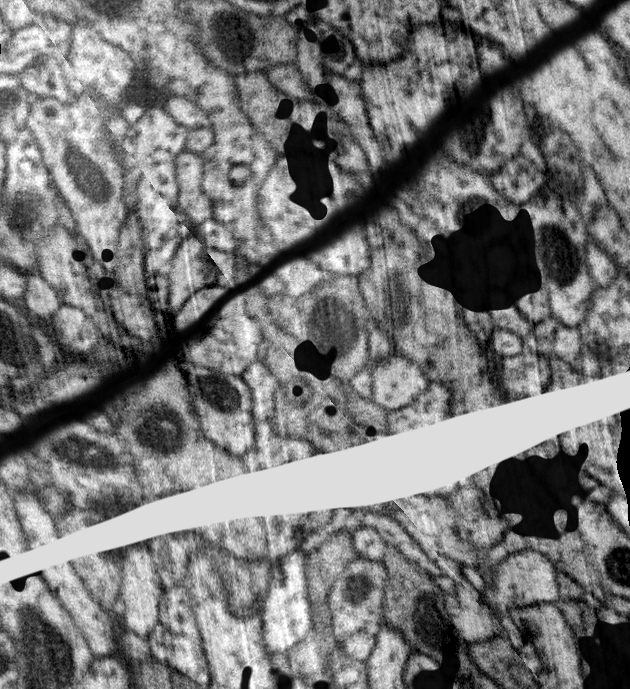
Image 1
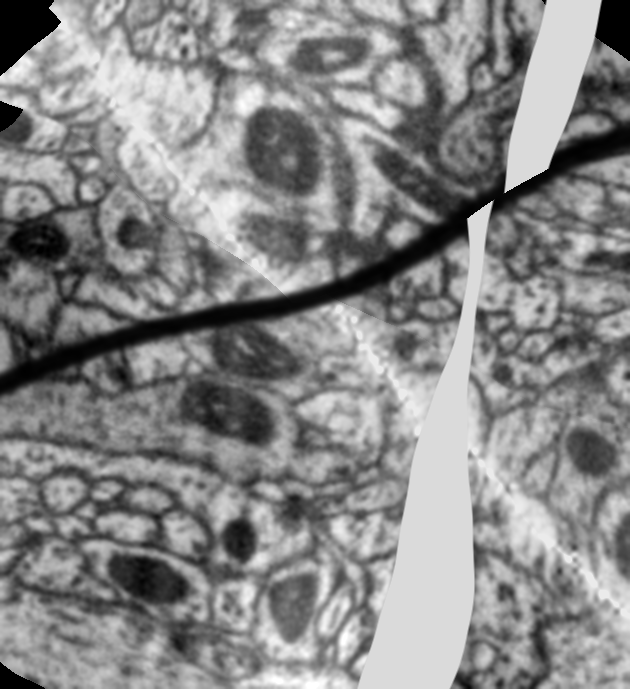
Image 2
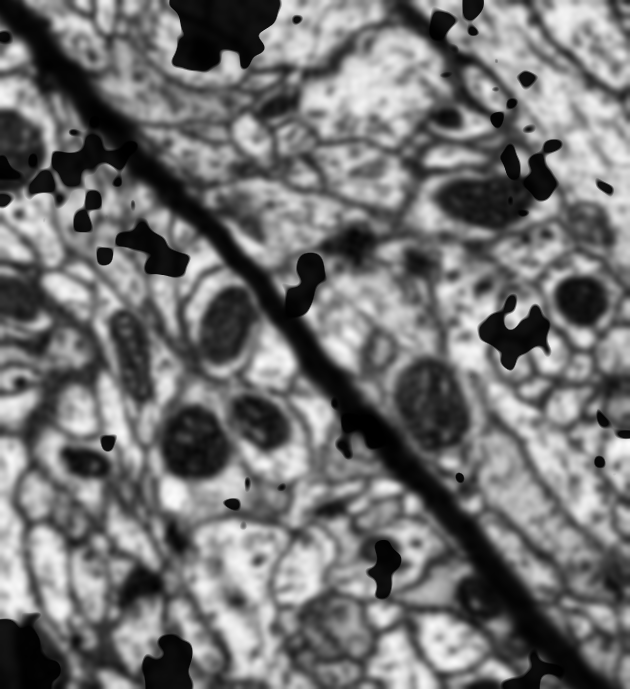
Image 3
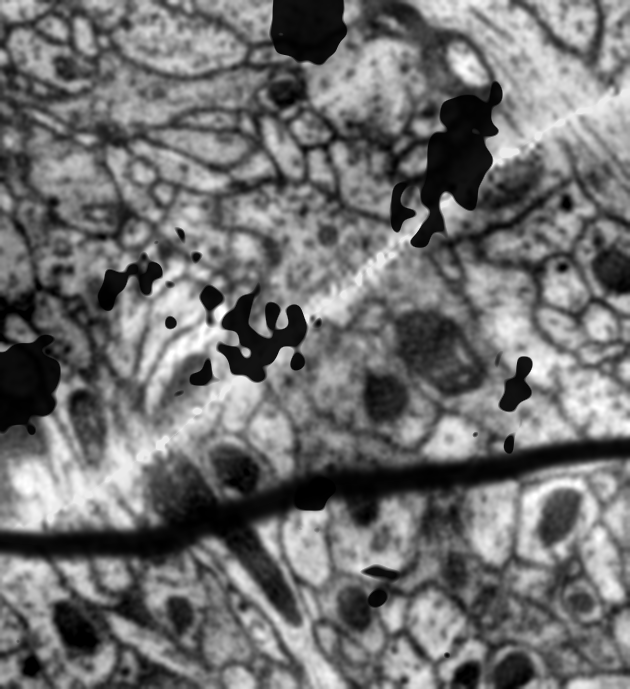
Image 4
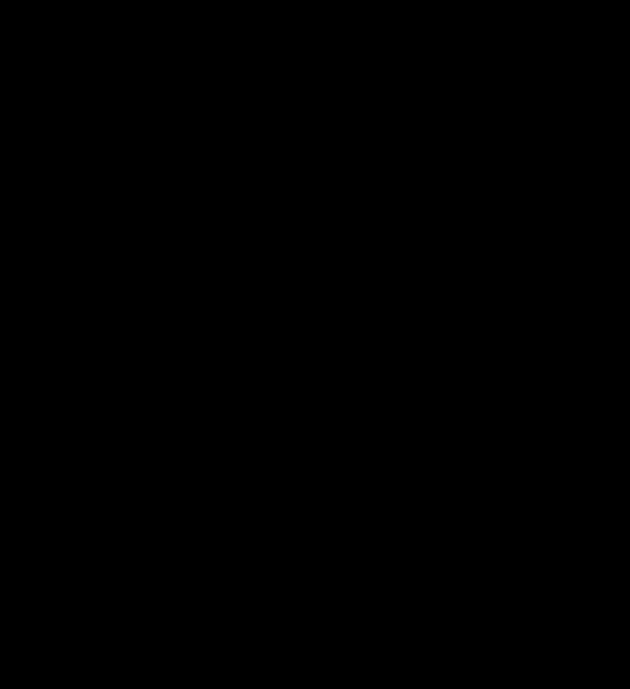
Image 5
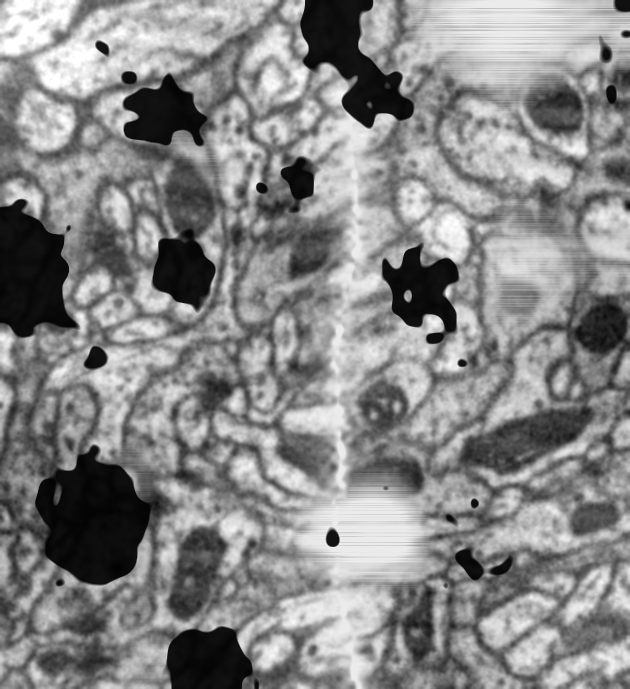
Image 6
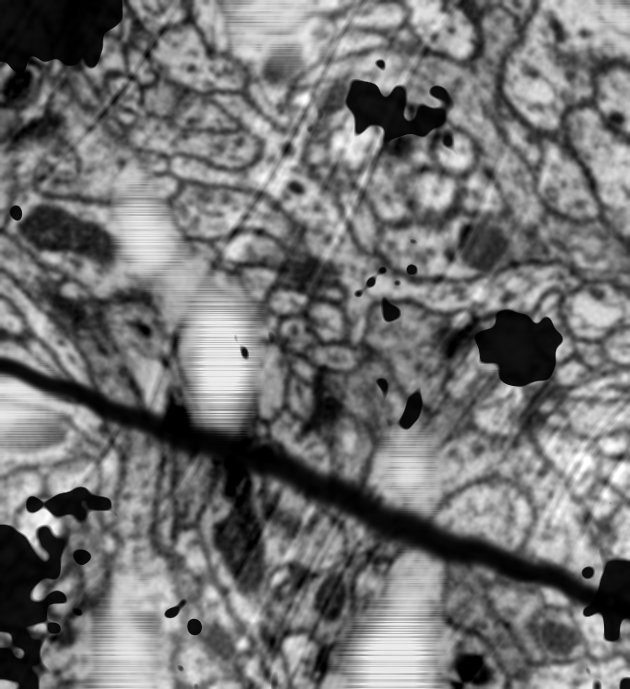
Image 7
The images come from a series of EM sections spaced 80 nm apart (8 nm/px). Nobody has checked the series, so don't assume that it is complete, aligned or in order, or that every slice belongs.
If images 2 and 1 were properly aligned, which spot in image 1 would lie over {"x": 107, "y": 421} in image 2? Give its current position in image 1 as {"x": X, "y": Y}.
{"x": 462, "y": 382}

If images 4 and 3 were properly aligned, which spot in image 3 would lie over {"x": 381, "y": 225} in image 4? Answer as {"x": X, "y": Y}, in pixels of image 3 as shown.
{"x": 370, "y": 209}

